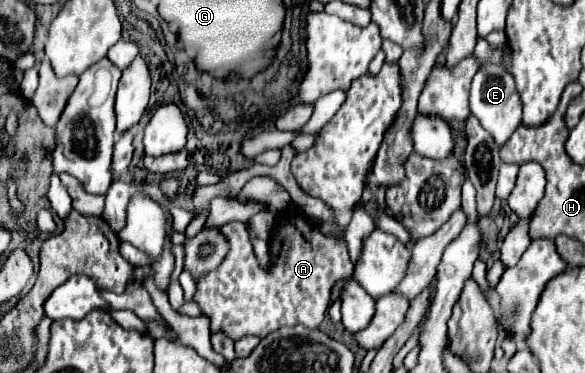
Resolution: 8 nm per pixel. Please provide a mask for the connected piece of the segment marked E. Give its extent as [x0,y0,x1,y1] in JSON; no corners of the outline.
[470,64,522,146]

